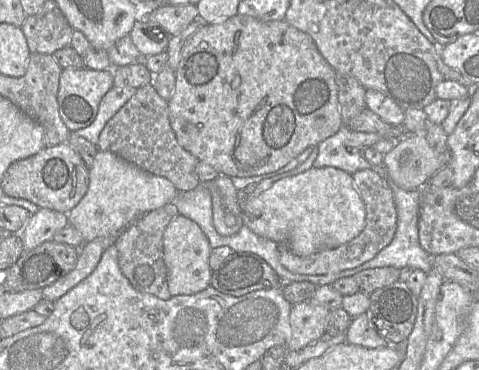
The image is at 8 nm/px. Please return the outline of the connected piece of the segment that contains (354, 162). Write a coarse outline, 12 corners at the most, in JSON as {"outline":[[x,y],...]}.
{"outline":[[342,125],[320,142],[312,167],[335,167],[350,175],[371,169],[361,149],[346,147]]}

